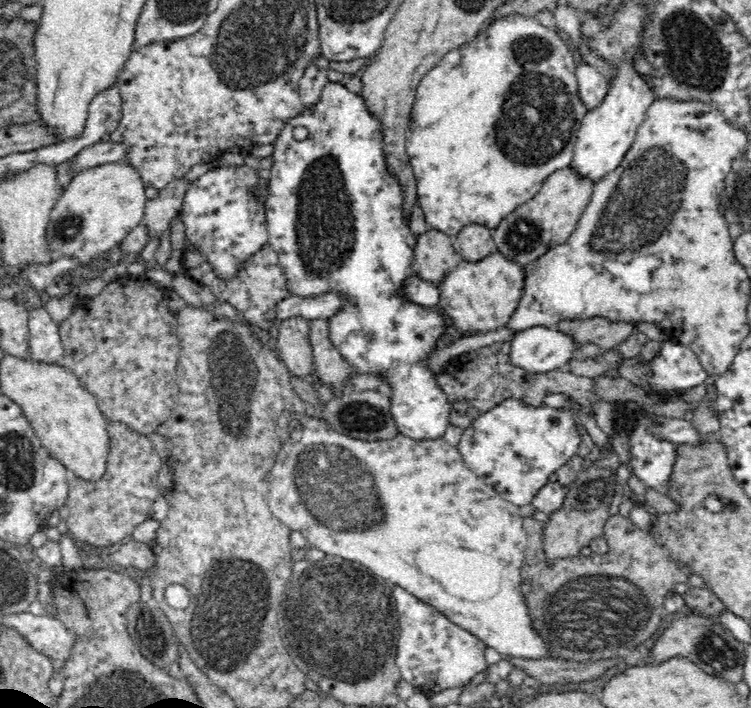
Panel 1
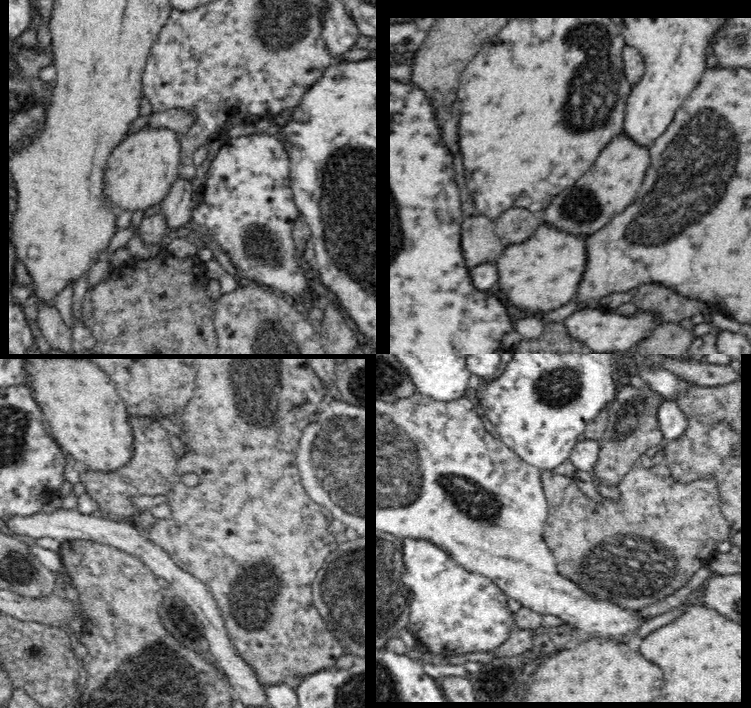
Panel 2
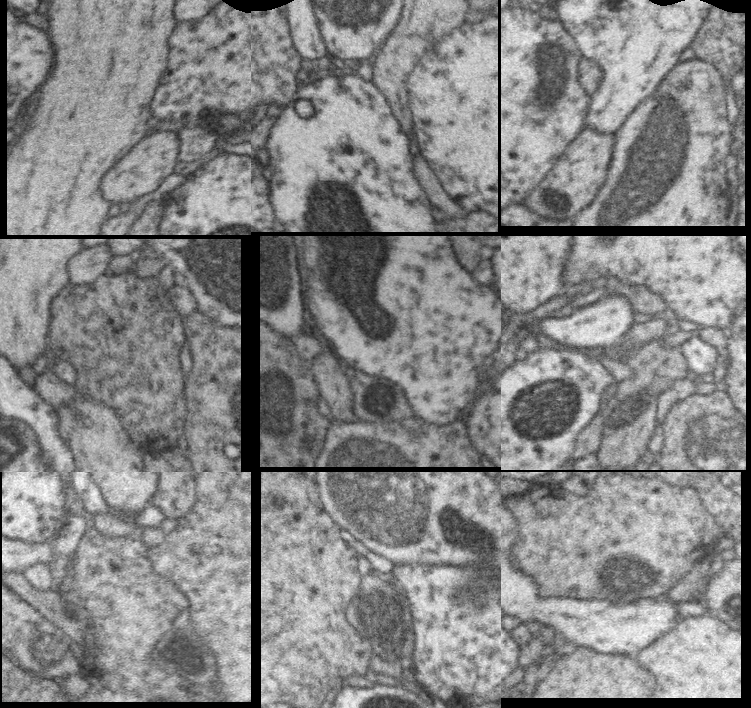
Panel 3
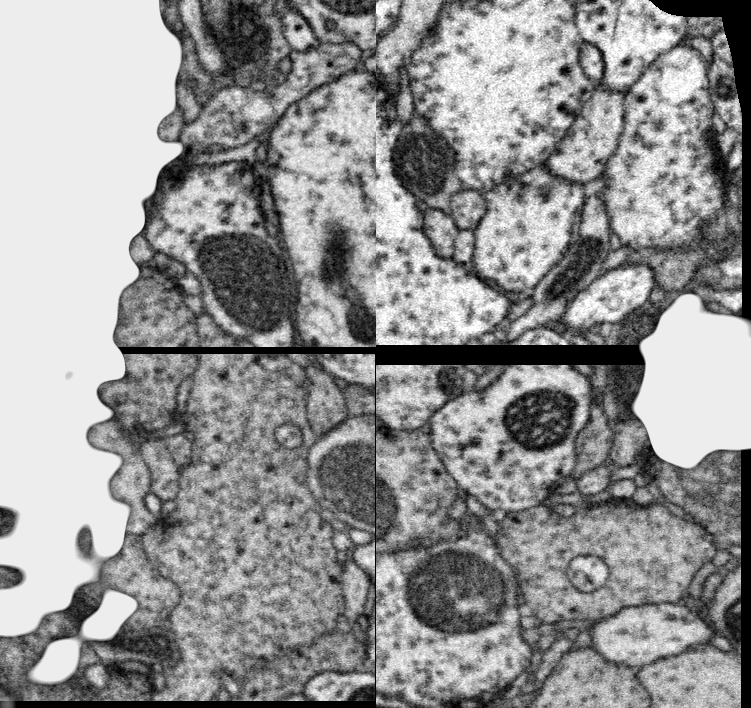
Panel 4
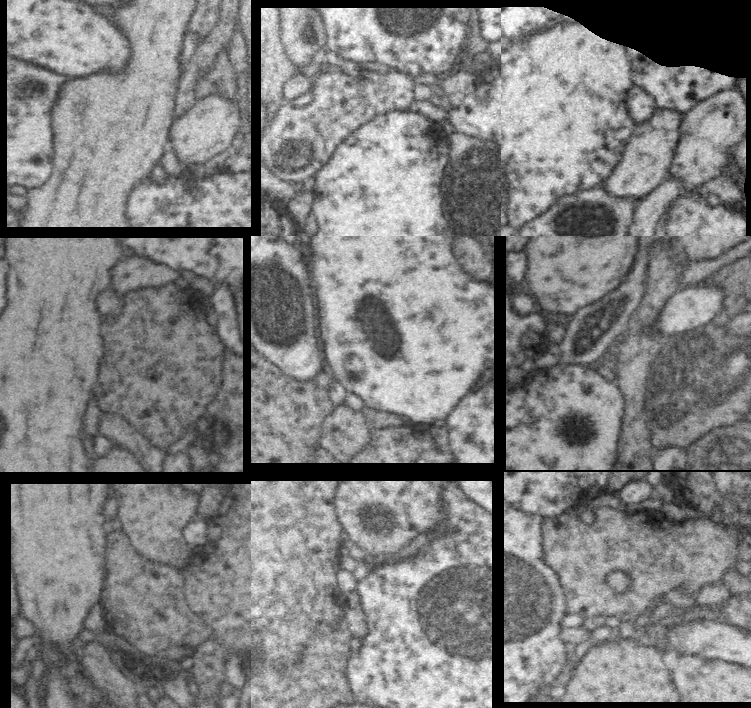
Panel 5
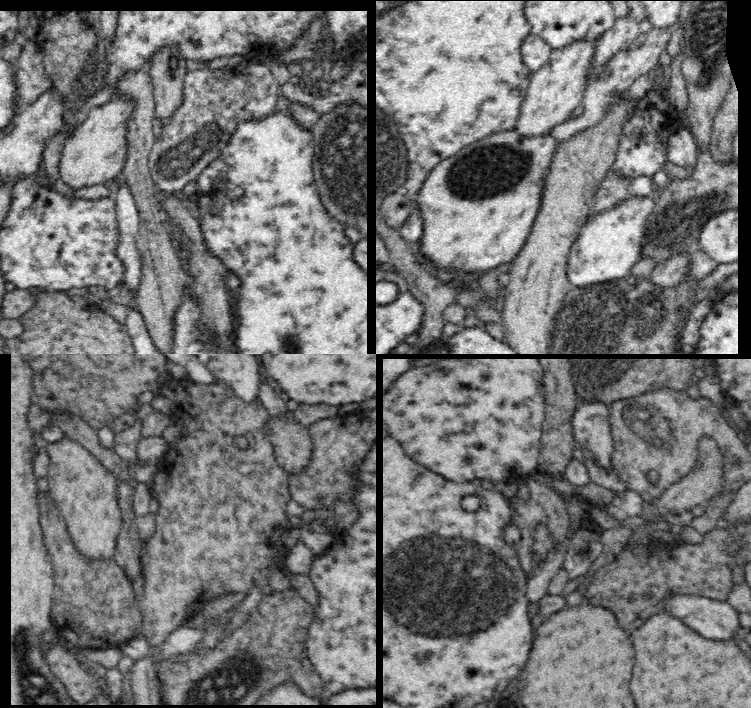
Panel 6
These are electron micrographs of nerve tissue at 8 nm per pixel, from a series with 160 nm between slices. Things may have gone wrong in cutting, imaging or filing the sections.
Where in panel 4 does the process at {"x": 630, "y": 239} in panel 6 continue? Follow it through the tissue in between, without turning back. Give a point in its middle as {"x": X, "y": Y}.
{"x": 616, "y": 293}

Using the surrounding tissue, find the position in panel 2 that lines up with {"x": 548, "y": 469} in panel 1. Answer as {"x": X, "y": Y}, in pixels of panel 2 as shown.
{"x": 573, "y": 431}

